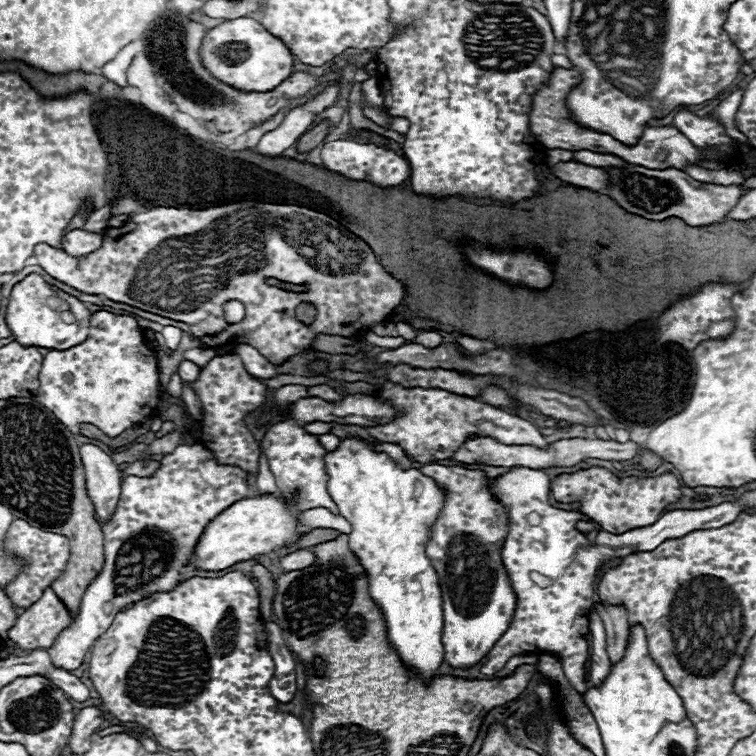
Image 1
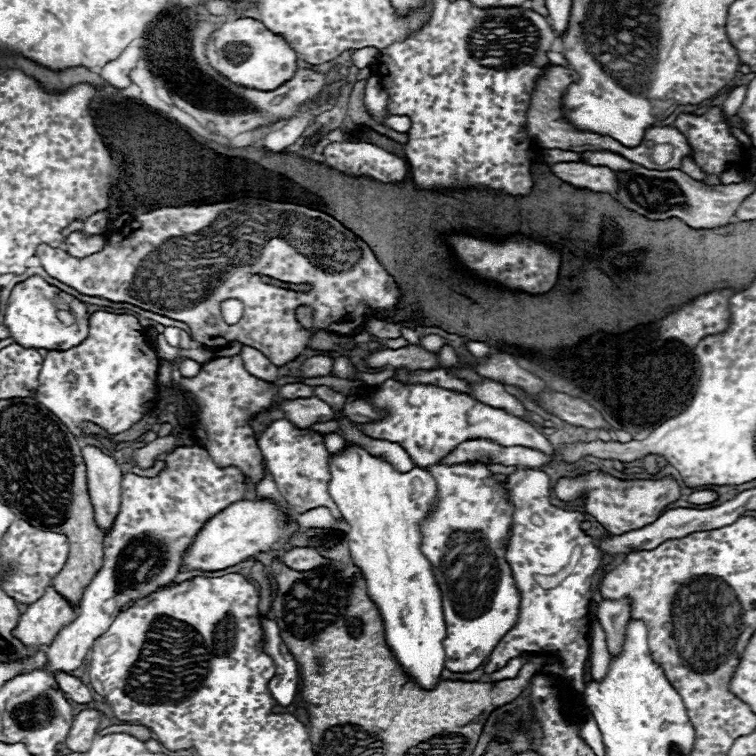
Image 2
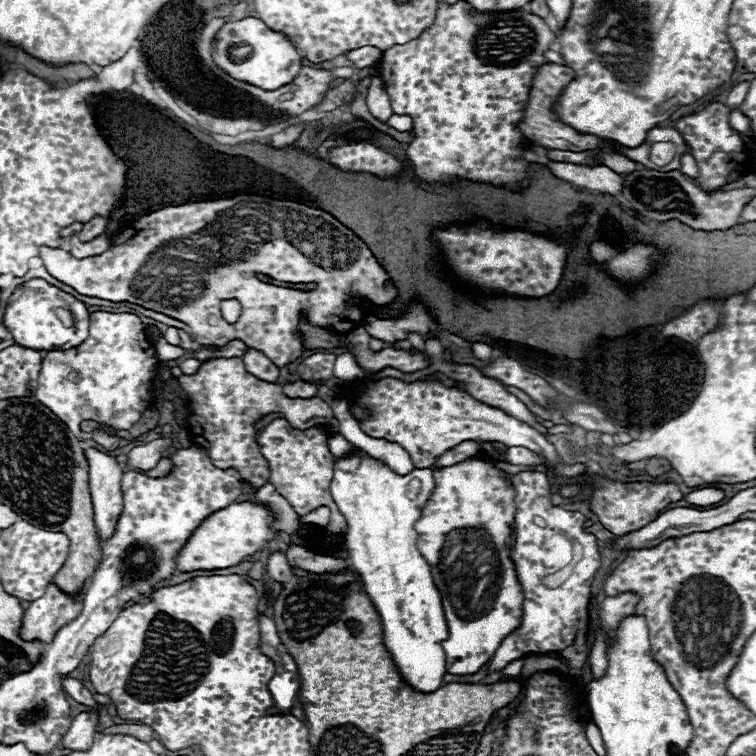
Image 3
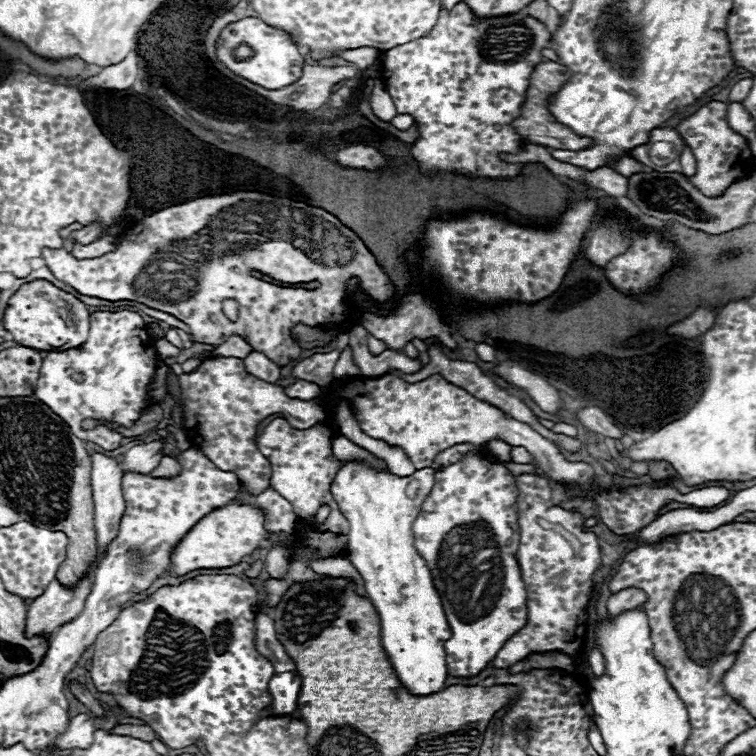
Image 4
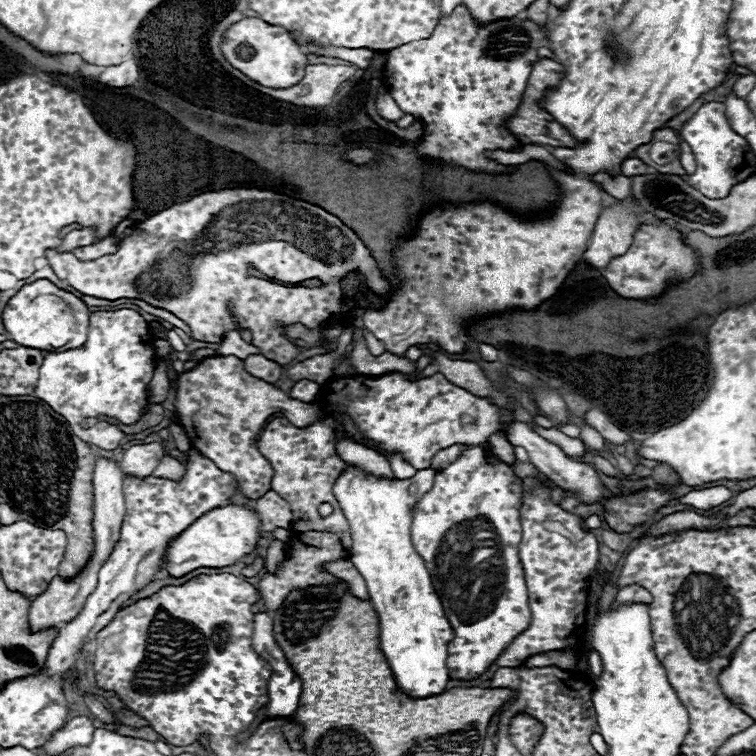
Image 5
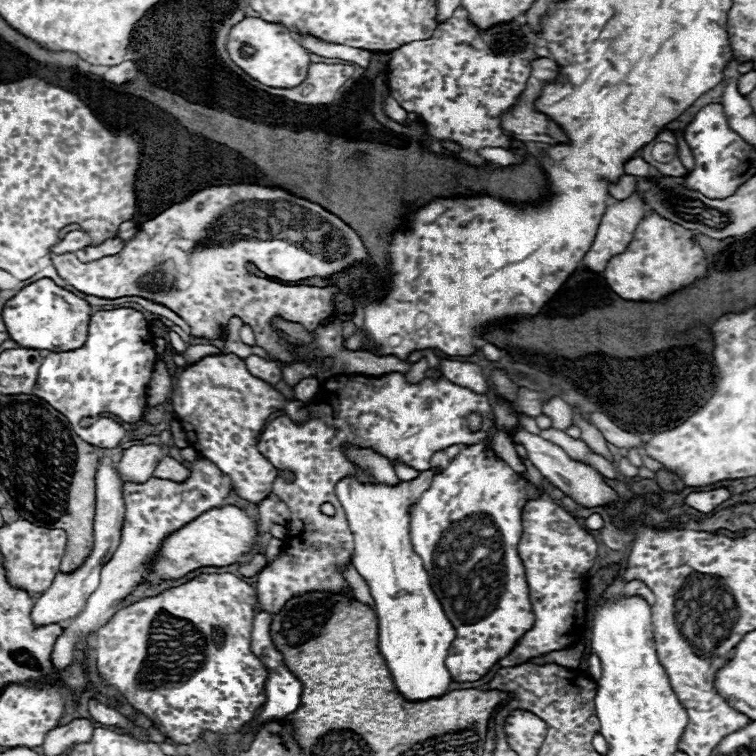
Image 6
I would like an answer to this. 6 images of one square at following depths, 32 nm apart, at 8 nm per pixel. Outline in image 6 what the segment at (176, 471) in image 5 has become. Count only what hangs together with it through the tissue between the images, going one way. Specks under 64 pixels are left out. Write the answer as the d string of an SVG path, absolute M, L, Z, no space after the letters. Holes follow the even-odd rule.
M166 456L160 460L158 468L154 470L156 478L166 478L166 480L174 480L174 482L182 482L188 478L188 468L180 462L176 462L174 458Z

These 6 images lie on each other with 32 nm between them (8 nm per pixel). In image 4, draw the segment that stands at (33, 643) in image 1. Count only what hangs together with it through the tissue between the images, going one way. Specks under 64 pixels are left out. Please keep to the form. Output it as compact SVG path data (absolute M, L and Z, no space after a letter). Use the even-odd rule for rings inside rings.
M98 564L92 568L90 576L84 578L72 590L68 590L68 588L60 586L56 580L52 580L48 584L46 592L30 602L28 612L26 612L24 636L26 638L44 636L50 640L62 624L68 624L70 620L74 620L84 608L84 600L94 582L96 568L98 568Z

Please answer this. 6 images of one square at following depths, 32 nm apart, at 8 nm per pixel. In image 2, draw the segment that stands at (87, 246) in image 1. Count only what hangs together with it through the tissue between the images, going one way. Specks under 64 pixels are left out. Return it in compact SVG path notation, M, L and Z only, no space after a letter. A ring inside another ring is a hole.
M76 230L76 232L72 232L72 234L66 236L64 246L66 246L66 252L68 252L70 256L82 258L82 256L90 256L90 254L102 250L102 246L104 246L104 236L102 236L102 234L100 234L100 236L98 236L98 234L86 236L84 232Z

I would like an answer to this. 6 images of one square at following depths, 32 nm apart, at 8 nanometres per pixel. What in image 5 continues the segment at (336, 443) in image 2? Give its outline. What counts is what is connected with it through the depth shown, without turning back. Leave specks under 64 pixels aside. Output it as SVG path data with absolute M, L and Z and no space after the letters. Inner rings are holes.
M338 440L336 454L350 464L358 464L360 468L366 468L368 472L374 472L376 476L394 476L390 470L390 464L384 456L376 454L370 448L364 448L360 444L354 444L350 440Z

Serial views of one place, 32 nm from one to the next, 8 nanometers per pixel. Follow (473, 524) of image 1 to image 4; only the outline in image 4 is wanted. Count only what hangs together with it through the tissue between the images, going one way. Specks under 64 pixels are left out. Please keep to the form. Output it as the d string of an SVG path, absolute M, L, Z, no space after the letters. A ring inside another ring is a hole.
M470 452L460 462L434 472L436 484L414 522L416 550L426 560L442 598L452 636L444 642L450 676L472 676L492 662L502 644L526 624L526 590L514 558L518 548L518 488L514 476L492 454Z

